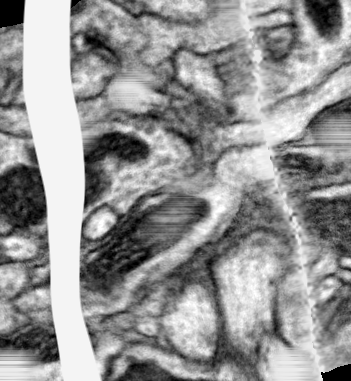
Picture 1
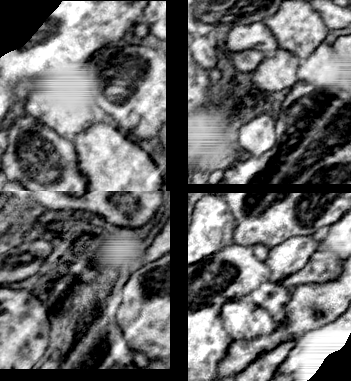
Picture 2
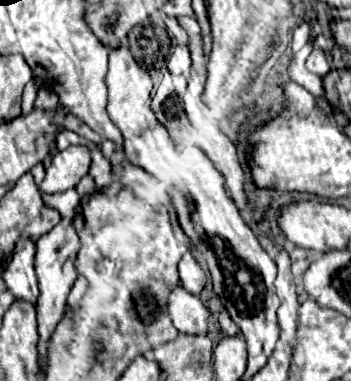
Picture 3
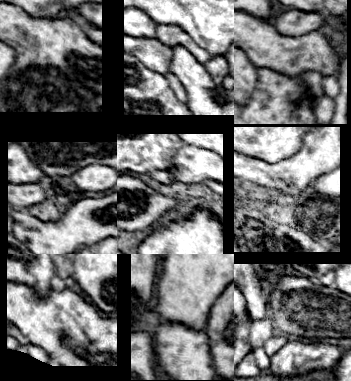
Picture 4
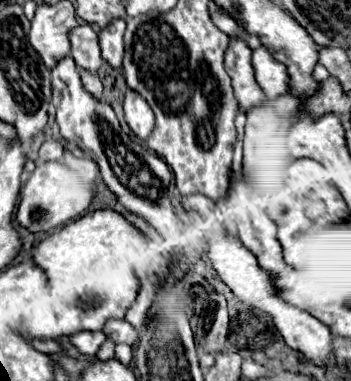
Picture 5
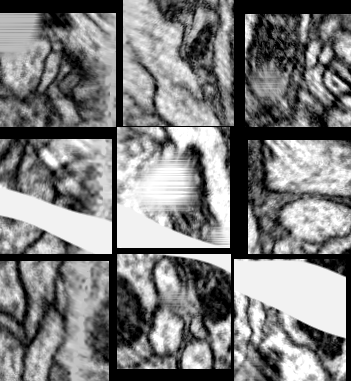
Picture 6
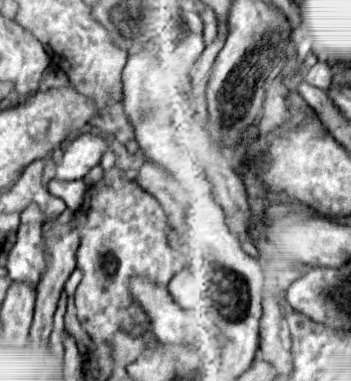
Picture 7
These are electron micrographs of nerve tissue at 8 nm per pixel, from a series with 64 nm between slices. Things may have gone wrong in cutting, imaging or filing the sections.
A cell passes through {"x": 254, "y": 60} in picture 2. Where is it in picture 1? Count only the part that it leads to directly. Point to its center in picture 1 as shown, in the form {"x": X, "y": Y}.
{"x": 41, "y": 275}

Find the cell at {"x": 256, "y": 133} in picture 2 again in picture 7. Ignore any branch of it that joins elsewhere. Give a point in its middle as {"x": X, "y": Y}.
{"x": 183, "y": 287}

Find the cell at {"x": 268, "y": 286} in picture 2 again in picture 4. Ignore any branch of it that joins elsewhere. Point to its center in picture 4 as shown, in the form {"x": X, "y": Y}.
{"x": 216, "y": 66}

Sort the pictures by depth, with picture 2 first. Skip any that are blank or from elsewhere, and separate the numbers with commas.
2, 4, 5, 1, 6, 3, 7

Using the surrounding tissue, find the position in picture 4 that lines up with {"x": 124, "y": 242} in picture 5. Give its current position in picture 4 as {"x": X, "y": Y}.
{"x": 210, "y": 254}

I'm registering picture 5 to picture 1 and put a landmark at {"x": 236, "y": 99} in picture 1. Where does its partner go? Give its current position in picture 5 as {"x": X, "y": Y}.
{"x": 297, "y": 214}

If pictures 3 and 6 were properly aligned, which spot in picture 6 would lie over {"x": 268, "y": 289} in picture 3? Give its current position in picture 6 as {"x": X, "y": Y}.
{"x": 240, "y": 315}

